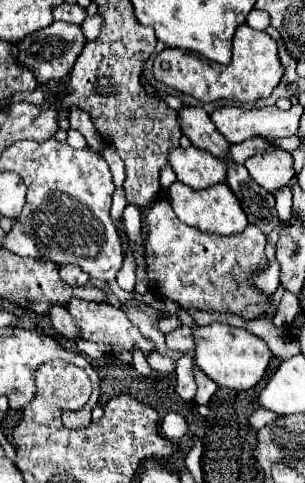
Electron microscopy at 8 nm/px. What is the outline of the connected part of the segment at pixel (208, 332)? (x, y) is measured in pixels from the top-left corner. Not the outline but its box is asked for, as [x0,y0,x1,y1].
[192,323,272,391]

